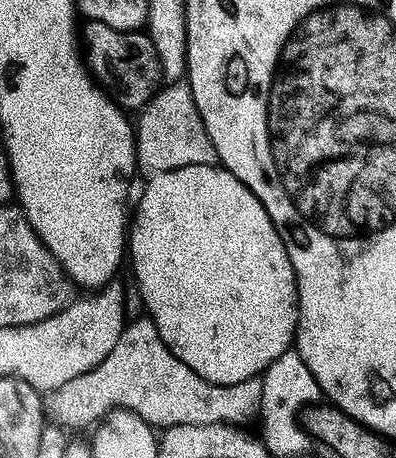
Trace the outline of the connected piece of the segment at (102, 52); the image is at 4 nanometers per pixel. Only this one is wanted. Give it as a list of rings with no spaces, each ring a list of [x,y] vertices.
[[[87,20],[81,28],[81,44],[85,49],[85,63],[92,77],[100,85],[106,86],[107,95],[120,108],[138,110],[150,102],[160,87],[161,73],[155,47],[146,31],[115,30],[105,26],[103,22]]]

